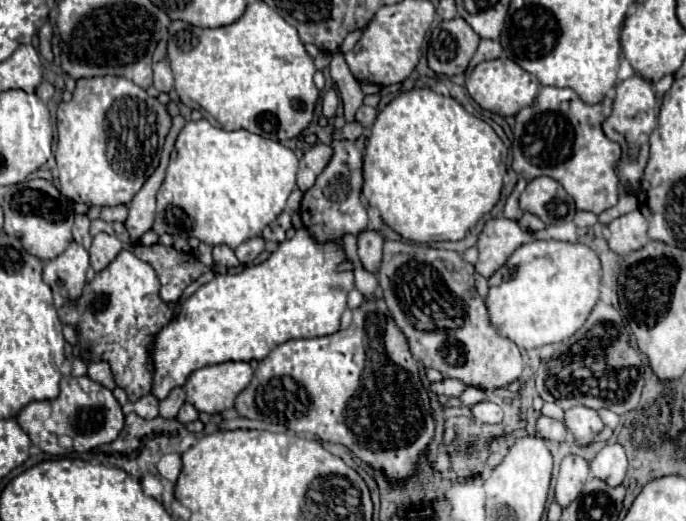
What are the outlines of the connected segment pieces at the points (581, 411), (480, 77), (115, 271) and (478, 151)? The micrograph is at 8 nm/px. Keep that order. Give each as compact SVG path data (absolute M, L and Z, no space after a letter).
M583 405L571 407L565 411L565 425L575 435L575 441L579 445L587 445L595 441L599 431L605 427L599 413L595 409L587 409Z
M499 57L499 59L491 59L491 61L481 61L471 75L467 77L465 83L469 95L487 111L491 113L499 113L503 117L509 115L517 115L523 107L531 105L539 93L539 81L527 73L525 69L521 69L515 61L507 59L507 57Z
M123 249L115 257L115 261L111 261L111 265L107 265L107 269L99 271L93 277L93 281L85 285L85 289L83 289L79 299L63 303L57 311L59 311L59 319L63 323L79 329L77 341L79 341L79 347L81 347L81 359L83 361L87 361L87 363L109 361L117 387L121 387L127 393L129 401L133 401L133 403L139 397L151 393L153 363L149 359L149 351L151 351L151 347L155 343L155 335L171 321L173 309L171 309L171 305L167 305L159 297L159 279L155 275L155 269L149 263L141 261L131 251Z
M411 89L379 111L367 137L363 195L407 241L459 241L499 201L505 171L507 147L491 125L467 113L453 97Z

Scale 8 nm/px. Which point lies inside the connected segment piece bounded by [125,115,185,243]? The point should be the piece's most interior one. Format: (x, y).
(142, 207)

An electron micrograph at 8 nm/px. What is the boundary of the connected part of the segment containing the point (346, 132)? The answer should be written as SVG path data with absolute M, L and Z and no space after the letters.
M353 121L353 123L347 123L343 129L341 129L341 137L343 139L357 139L359 135L363 133L363 127L357 123L357 121Z

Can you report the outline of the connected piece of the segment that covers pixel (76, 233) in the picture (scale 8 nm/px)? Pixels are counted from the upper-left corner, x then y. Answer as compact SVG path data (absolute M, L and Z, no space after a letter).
M75 215L73 225L73 239L83 245L85 249L91 247L91 235L89 235L89 217L87 215Z

